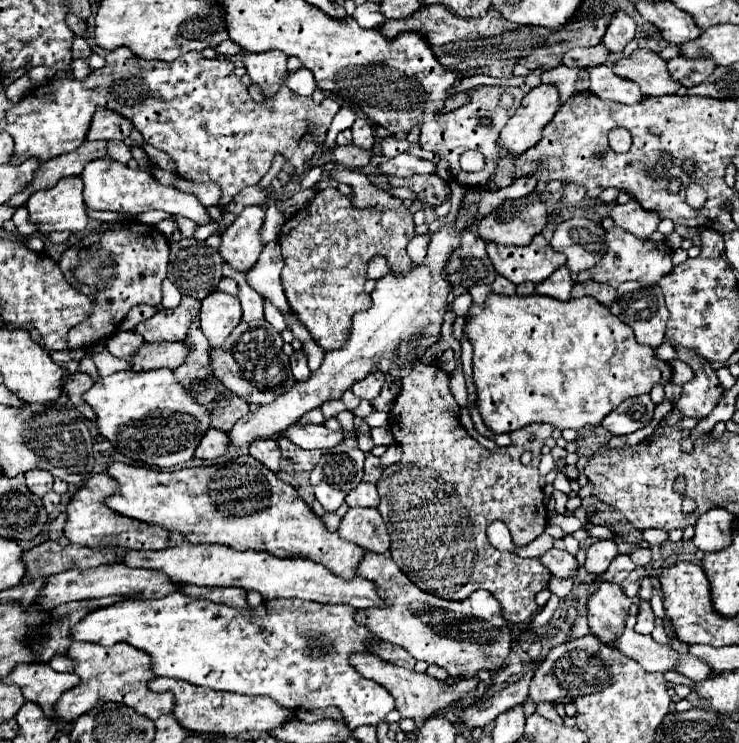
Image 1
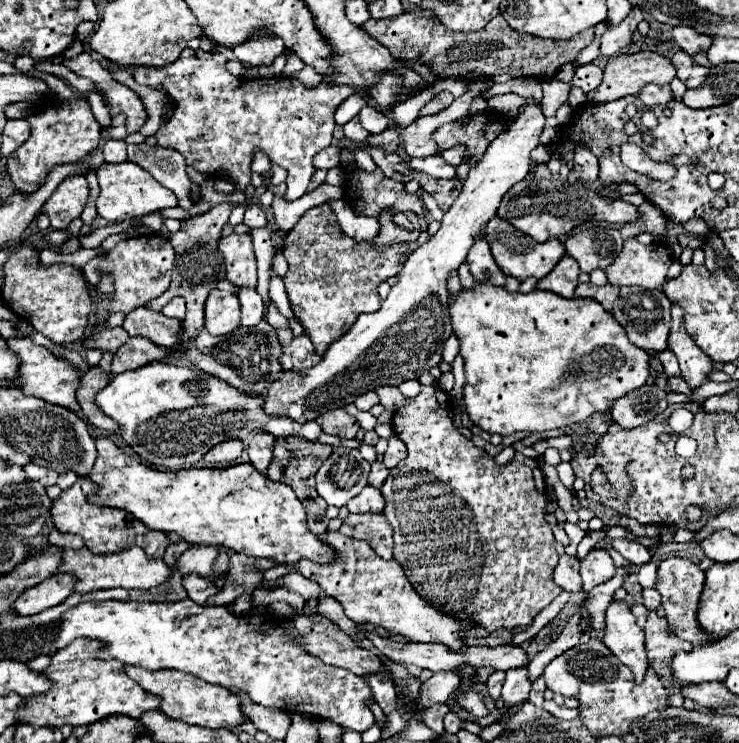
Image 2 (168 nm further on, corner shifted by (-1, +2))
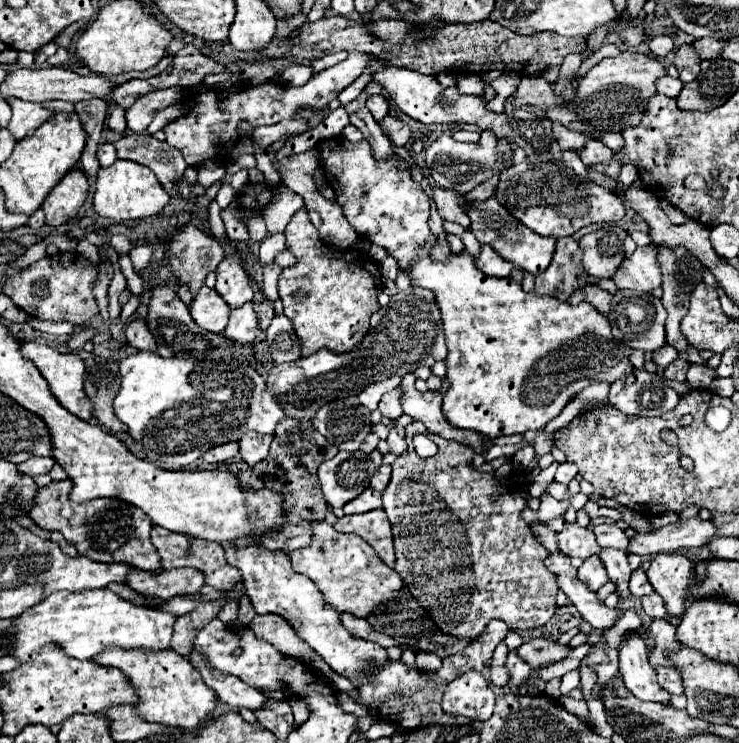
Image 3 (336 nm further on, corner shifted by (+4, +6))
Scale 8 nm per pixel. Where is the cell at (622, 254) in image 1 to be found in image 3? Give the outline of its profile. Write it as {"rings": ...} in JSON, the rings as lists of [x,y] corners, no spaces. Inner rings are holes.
{"rings":[[[647,245],[637,247],[633,255],[625,257],[611,277],[619,289],[635,289],[635,291],[653,291],[661,285],[661,269],[657,261],[659,247]]]}

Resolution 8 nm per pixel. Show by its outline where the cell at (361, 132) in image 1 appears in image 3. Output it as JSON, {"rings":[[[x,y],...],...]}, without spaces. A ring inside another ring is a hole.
{"rings":[[[371,95],[371,97],[367,99],[367,109],[369,109],[371,115],[375,117],[375,121],[381,121],[381,119],[387,117],[387,113],[389,113],[389,105],[387,105],[387,101],[385,101],[383,95]]]}

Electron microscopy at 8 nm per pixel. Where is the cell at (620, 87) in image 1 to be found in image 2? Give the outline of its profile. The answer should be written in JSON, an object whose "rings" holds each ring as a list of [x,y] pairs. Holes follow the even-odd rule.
{"rings":[[[646,85],[640,91],[640,99],[648,107],[652,107],[652,105],[666,105],[666,103],[674,101],[674,95],[672,95],[670,85]]]}

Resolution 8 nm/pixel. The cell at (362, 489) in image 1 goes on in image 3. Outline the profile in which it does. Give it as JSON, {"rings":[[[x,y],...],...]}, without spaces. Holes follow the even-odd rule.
{"rings":[[[367,487],[359,497],[355,497],[355,501],[349,501],[343,511],[345,513],[365,513],[371,509],[379,509],[381,507],[381,493]]]}

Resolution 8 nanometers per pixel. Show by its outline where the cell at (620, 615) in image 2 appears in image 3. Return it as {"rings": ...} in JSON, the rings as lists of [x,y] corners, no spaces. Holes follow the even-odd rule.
{"rings":[[[627,631],[619,643],[619,673],[637,699],[669,703],[671,695],[657,683],[657,673],[647,661],[647,647],[639,631]]]}

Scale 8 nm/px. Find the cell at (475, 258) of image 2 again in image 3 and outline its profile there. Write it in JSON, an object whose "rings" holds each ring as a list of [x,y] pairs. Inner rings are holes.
{"rings":[[[481,245],[481,253],[475,255],[475,265],[481,269],[485,275],[491,277],[509,277],[513,265],[505,259],[501,259],[489,245]]]}

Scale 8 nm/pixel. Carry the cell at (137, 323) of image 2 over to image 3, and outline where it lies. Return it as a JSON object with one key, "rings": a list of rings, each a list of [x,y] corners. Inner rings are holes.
{"rings":[[[133,317],[131,323],[127,325],[127,343],[137,347],[139,351],[157,351],[157,341],[155,341],[155,335],[151,333],[149,325],[145,319],[139,319],[139,317]]]}

